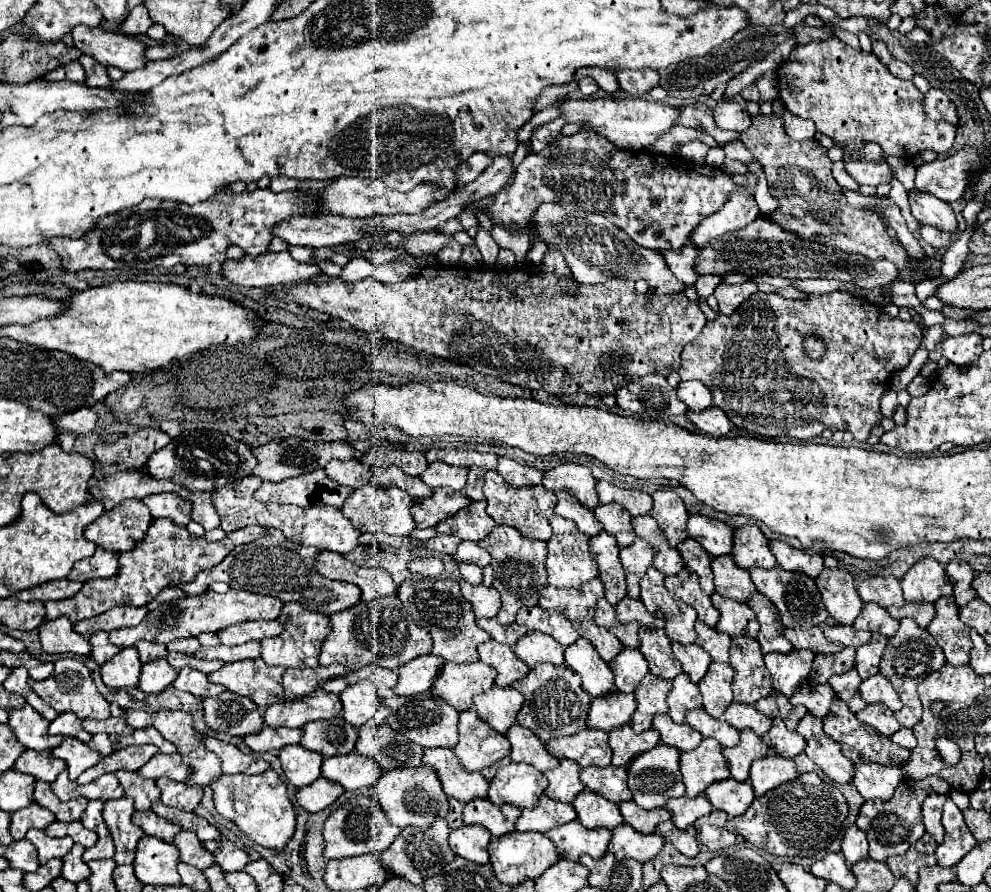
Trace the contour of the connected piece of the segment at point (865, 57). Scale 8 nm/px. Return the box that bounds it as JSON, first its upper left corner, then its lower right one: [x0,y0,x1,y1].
[776,37,956,187]

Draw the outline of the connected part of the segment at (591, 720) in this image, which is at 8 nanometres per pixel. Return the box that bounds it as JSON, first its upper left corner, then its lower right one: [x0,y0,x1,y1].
[586,691,636,731]

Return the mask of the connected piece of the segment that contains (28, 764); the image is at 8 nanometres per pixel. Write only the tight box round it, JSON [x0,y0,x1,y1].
[14,749,66,783]

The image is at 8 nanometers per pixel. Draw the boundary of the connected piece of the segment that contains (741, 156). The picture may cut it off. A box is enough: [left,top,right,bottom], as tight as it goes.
[720,139,752,163]

